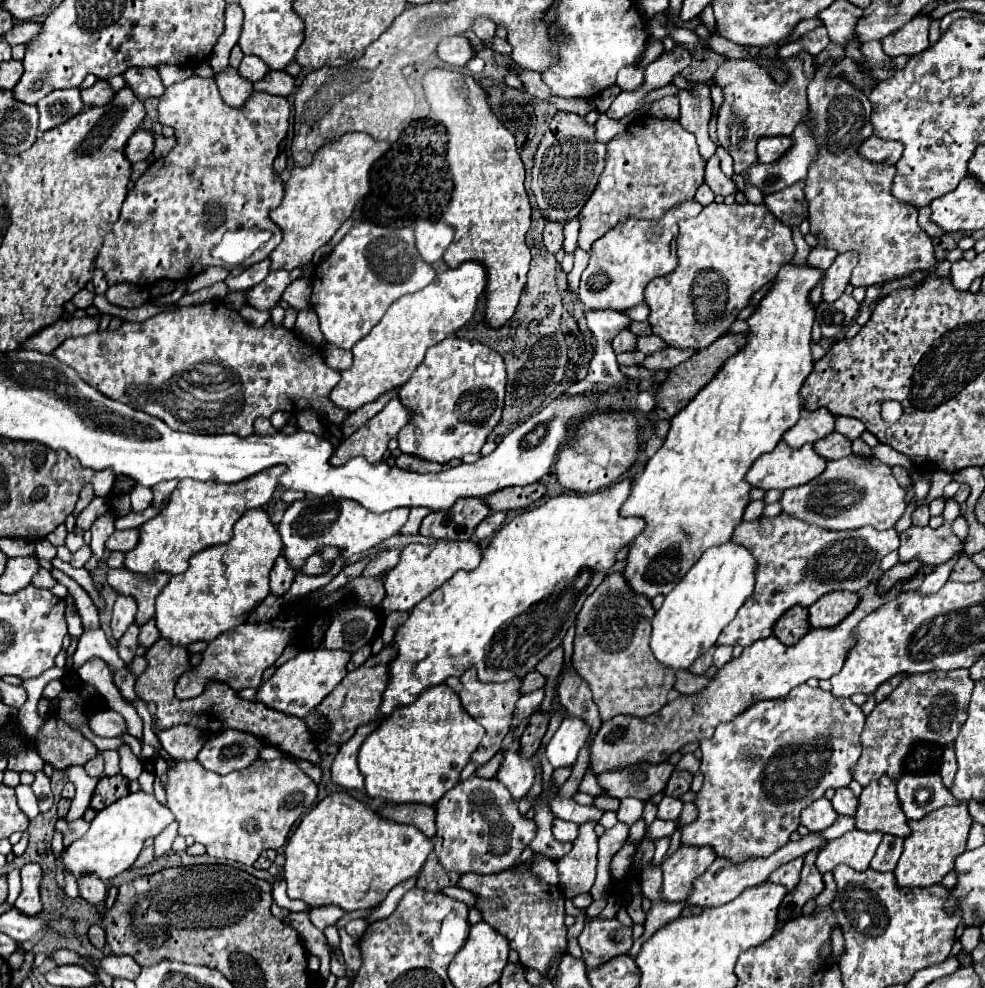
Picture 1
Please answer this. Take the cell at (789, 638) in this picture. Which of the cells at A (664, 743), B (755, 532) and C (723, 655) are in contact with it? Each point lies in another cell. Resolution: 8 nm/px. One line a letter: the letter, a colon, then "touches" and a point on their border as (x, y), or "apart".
A: touches (789, 645)
B: touches (785, 612)
C: apart

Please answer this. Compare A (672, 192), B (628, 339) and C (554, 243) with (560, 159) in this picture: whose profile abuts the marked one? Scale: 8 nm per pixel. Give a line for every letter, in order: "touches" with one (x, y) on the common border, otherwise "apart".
A: touches (597, 182)
B: apart
C: touches (554, 221)

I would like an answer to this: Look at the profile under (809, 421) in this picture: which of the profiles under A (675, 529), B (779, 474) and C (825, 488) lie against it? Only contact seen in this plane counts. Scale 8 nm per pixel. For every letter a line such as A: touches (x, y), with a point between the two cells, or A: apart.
A: touches (792, 426)
B: touches (796, 447)
C: apart

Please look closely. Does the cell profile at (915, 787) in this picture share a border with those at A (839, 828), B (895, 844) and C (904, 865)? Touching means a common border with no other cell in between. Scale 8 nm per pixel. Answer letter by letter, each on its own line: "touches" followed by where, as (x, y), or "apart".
A: apart
B: apart
C: touches (932, 811)

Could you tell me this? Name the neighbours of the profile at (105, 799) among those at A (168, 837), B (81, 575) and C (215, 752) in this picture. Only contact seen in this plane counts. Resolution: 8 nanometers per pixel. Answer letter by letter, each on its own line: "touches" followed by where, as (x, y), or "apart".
A: apart
B: apart
C: apart

